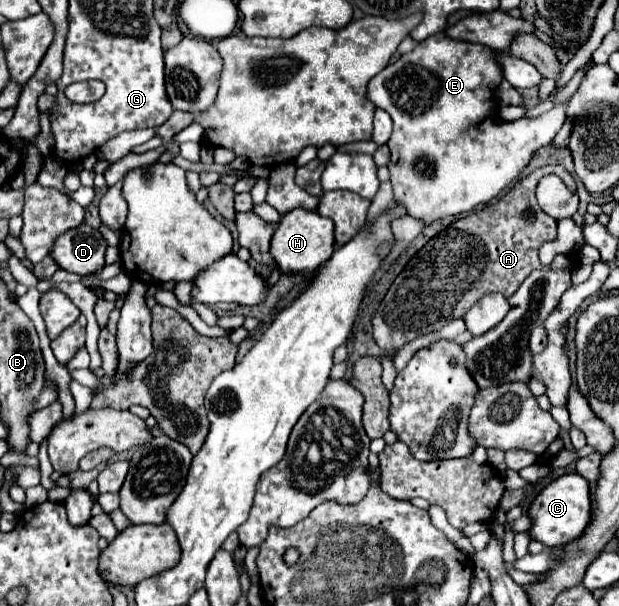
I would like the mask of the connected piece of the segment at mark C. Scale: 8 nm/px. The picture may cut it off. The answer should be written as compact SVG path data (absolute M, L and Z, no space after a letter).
M566 473L552 479L528 505L528 517L532 527L530 539L540 541L546 547L558 547L574 541L590 521L590 483L578 473Z

